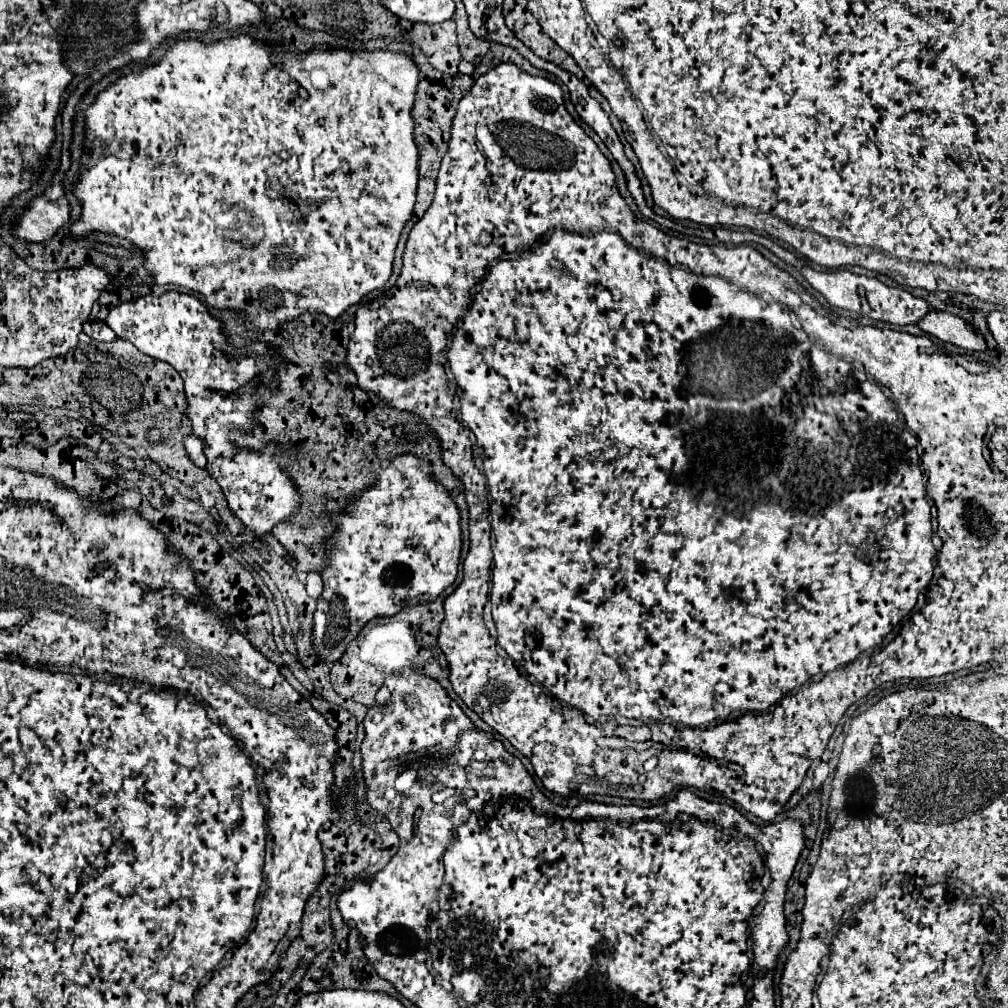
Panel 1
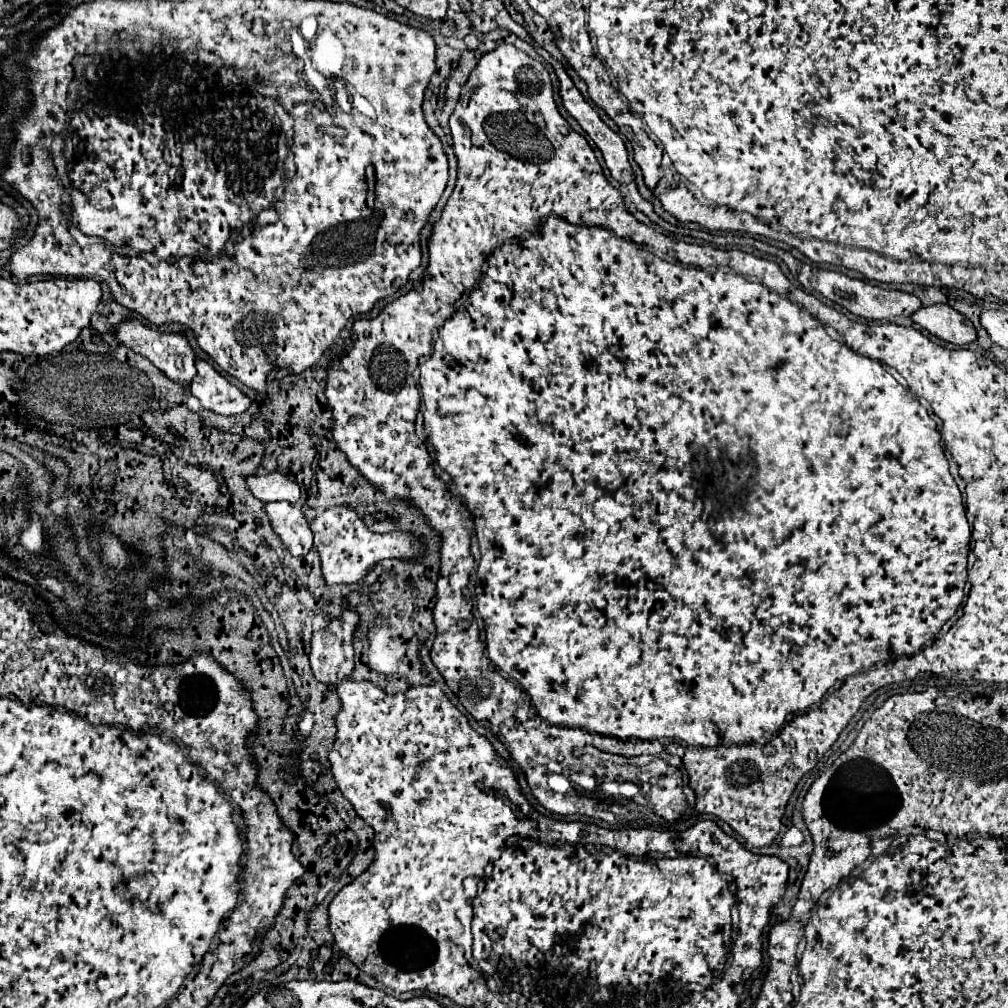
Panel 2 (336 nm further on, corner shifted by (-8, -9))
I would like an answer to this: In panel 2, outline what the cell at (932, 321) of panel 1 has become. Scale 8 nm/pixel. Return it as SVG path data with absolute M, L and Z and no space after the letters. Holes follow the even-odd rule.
M949 305L921 307L915 315L911 315L911 319L923 329L927 329L931 335L947 343L971 345L977 341L977 331L973 323Z

